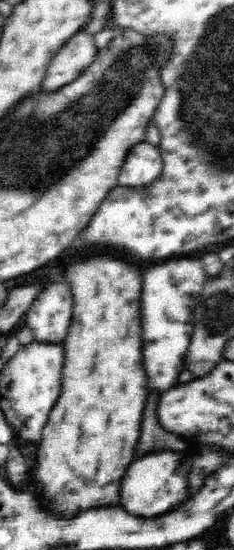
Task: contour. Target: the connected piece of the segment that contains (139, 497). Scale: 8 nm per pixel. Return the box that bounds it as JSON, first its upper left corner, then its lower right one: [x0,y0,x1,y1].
[119,449,191,517]

